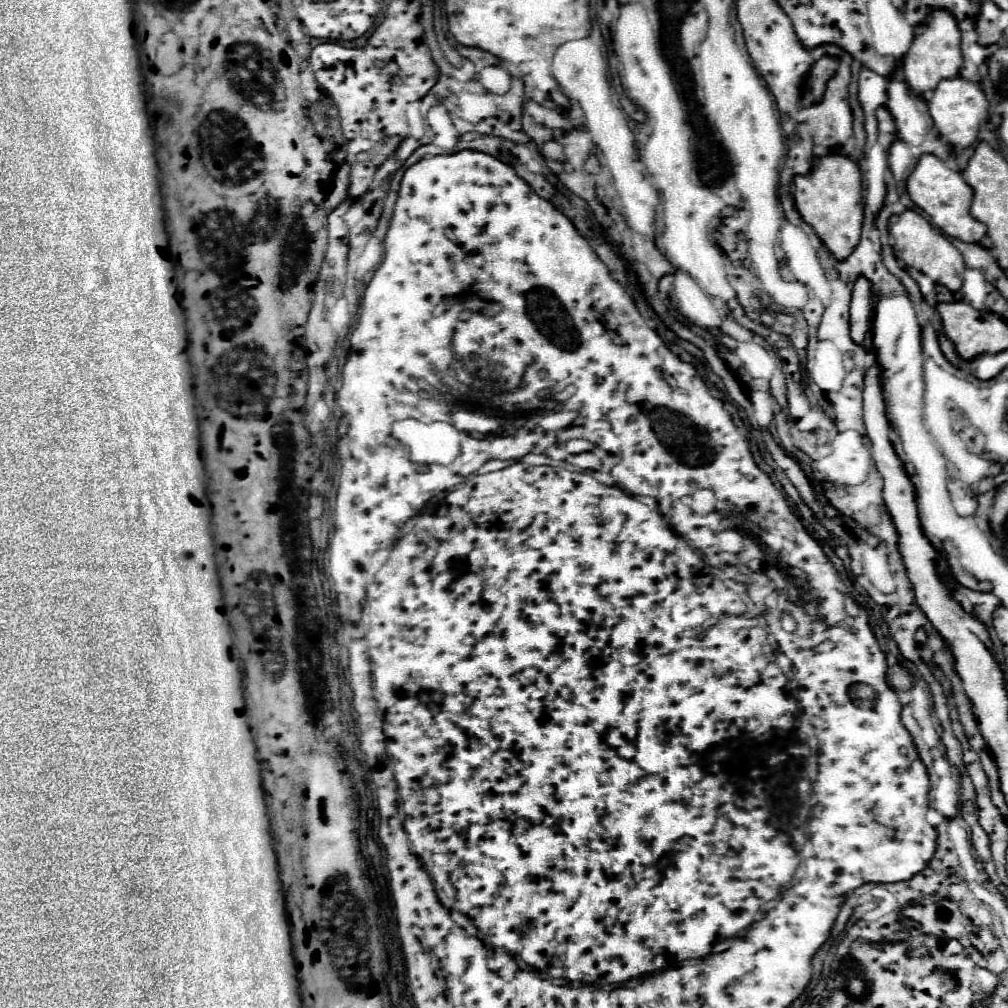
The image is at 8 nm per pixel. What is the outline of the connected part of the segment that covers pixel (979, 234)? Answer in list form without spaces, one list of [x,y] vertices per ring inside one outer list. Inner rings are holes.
[[[932,154],[920,156],[914,172],[908,178],[908,194],[916,206],[920,206],[932,222],[950,238],[958,238],[964,242],[980,242],[986,236],[984,224],[980,224],[976,218],[970,216],[970,204],[972,204],[972,186],[968,186],[960,172],[948,168],[940,158]]]

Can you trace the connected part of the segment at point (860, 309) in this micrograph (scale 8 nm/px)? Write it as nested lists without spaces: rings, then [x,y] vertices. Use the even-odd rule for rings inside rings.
[[[858,276],[852,290],[850,300],[850,336],[858,346],[870,348],[870,334],[872,334],[872,284],[868,278]]]

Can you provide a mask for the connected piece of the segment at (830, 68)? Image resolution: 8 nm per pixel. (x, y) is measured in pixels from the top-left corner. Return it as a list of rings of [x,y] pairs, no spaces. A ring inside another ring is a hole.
[[[822,56],[810,70],[810,84],[812,84],[812,96],[816,98],[816,102],[822,100],[826,82],[834,76],[838,68],[838,60],[832,56]]]

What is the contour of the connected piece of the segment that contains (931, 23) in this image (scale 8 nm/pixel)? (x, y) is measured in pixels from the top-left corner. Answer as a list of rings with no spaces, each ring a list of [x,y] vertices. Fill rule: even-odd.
[[[932,8],[928,12],[924,32],[914,36],[910,50],[904,56],[904,76],[912,90],[926,92],[934,90],[936,84],[944,78],[956,78],[962,66],[962,50],[960,50],[960,28],[956,18],[946,8]]]

